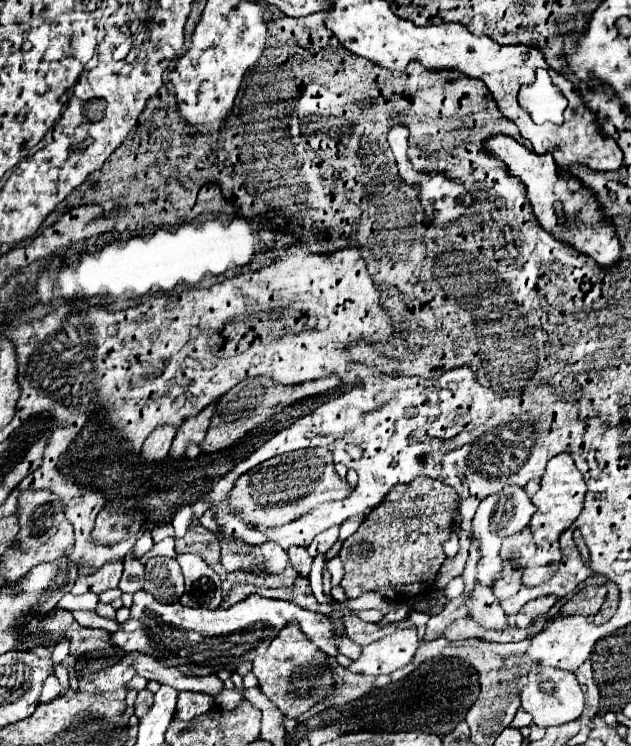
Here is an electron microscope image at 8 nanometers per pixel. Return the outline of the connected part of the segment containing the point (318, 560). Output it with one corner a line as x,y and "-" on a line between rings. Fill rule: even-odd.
318,553
314,557
311,572
308,578
312,592
320,603
324,603
326,598
323,592
322,581
322,569
324,567
324,558
324,553

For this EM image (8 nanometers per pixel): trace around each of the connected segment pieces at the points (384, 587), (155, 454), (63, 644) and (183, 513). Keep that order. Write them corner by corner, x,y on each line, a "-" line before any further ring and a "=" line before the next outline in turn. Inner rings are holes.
417,476
409,484
393,486
381,500
381,504
375,506
371,514
367,514
357,532
351,534
341,546
339,558
345,568
341,586
345,590
345,596
359,598
365,592
381,592
391,602
409,602
413,596
427,590
433,584
435,574
439,572
445,560
443,542
453,534
453,522
457,512
459,512
459,496
449,484
441,480
429,476
=
163,426
161,430
153,430
149,434
149,438
145,440
143,448
141,448
141,460
145,462
161,462
169,448
171,448
171,442
173,442
173,436
175,436
175,428
173,426
=
63,638
59,644
57,644
52,652
53,670
56,666
62,662
70,654
69,650
69,638
=
183,506
183,508
175,514
175,518
173,518
173,526
175,526
175,534
177,534
177,536
183,536
183,534
187,532
191,514
193,514
193,508
191,508
191,506

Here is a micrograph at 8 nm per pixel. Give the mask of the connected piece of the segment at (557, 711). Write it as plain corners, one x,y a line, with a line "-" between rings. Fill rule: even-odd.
541,666
527,674
527,684
521,690
521,708
533,716
533,722
537,726
549,728
577,720
583,712
583,706
585,706
585,696
573,672

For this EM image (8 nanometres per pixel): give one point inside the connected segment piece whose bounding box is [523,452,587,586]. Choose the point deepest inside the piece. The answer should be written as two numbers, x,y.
560,499

